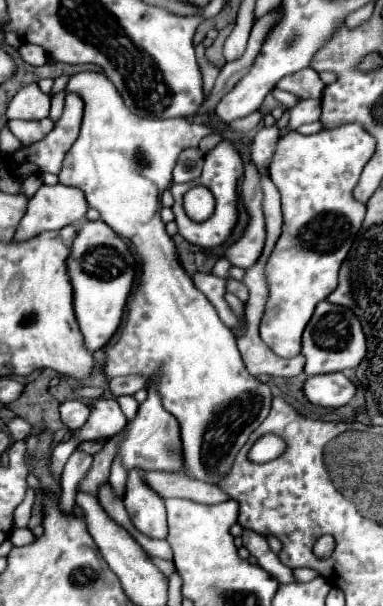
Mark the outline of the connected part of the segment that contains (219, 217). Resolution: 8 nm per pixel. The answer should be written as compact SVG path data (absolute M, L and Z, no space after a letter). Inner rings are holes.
M223 139L219 145L215 145L211 151L205 153L205 165L203 165L203 173L197 181L191 183L173 183L169 187L169 191L173 193L173 213L175 213L175 223L179 227L179 235L185 237L185 241L193 243L193 245L201 245L201 247L217 247L221 243L225 243L237 223L237 179L243 175L243 159L241 159L241 151L245 149L243 141L233 141L233 139ZM195 185L203 185L207 187L213 195L215 195L215 213L211 219L207 219L205 223L195 223L191 221L185 211L183 211L183 195L195 187Z

